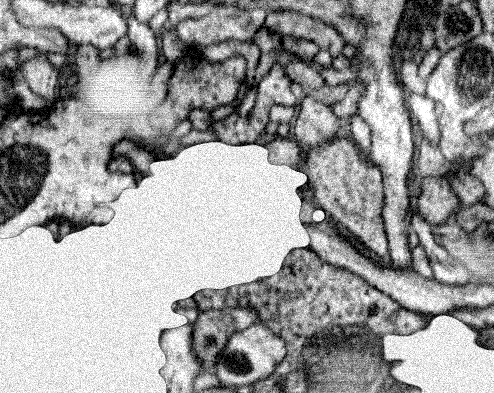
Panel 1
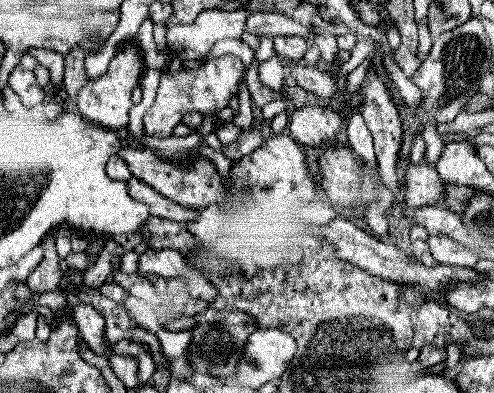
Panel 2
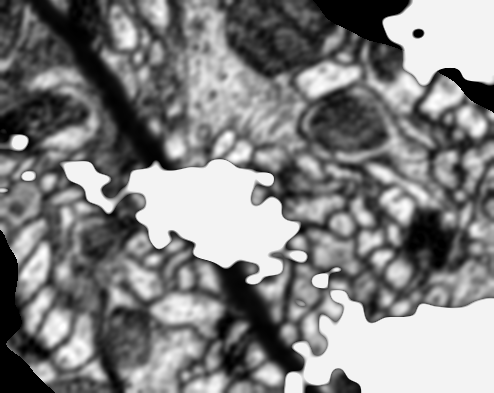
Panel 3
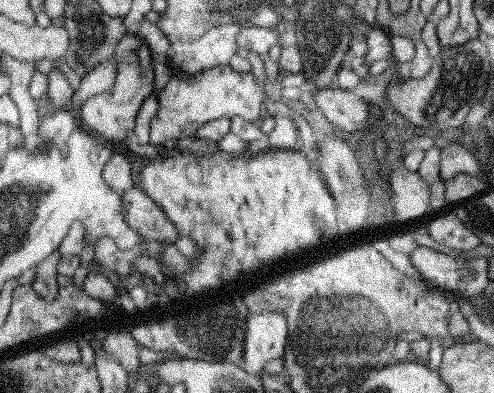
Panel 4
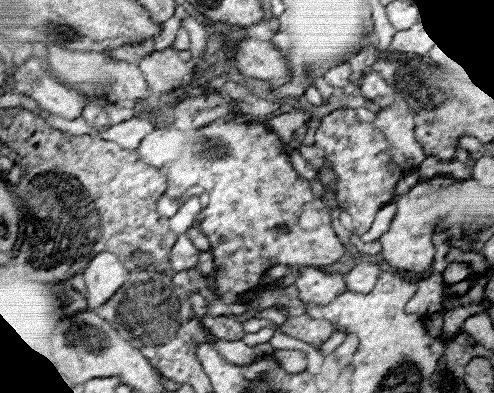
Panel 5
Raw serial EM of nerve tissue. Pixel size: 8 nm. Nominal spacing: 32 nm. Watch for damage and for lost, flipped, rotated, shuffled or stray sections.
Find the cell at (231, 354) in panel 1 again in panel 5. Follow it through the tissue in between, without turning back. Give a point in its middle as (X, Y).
(103, 275)

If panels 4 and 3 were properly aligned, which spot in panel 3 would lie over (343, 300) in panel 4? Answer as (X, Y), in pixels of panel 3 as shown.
(246, 52)

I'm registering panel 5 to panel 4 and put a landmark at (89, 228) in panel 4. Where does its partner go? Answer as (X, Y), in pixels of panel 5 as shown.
(342, 333)

